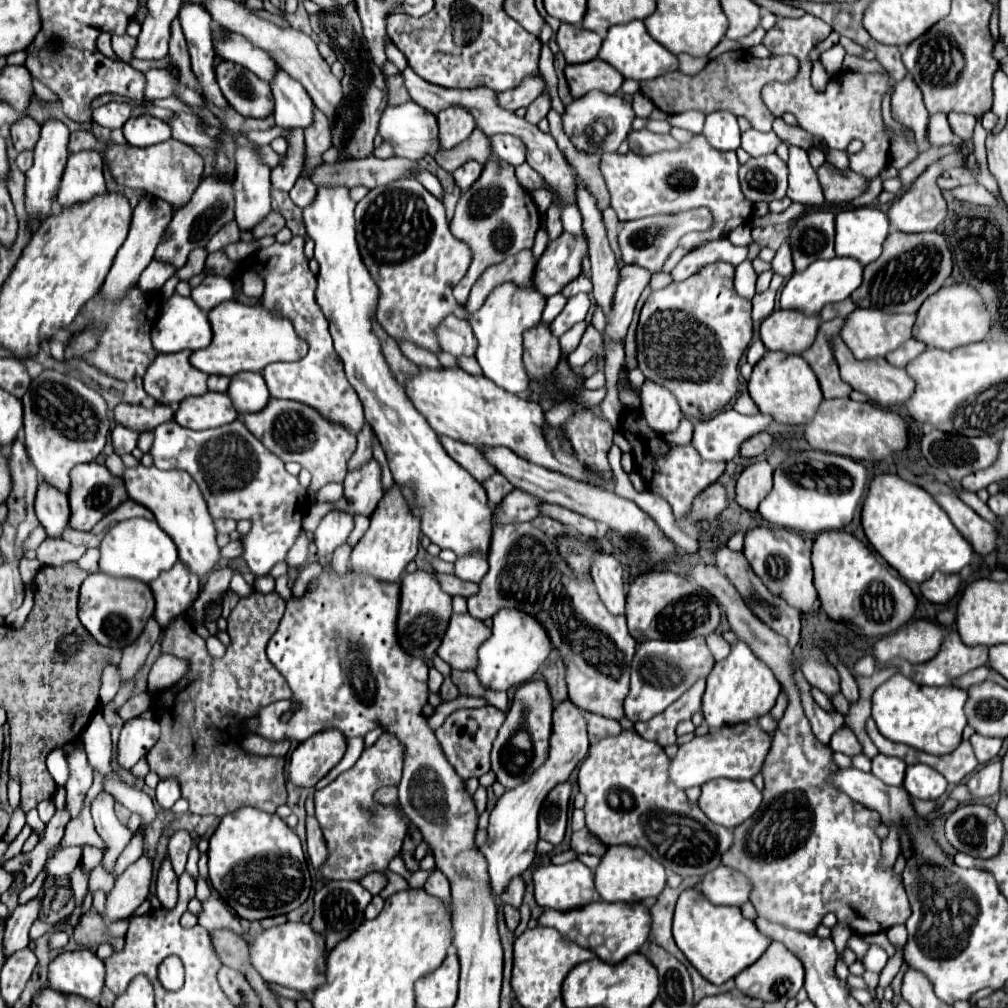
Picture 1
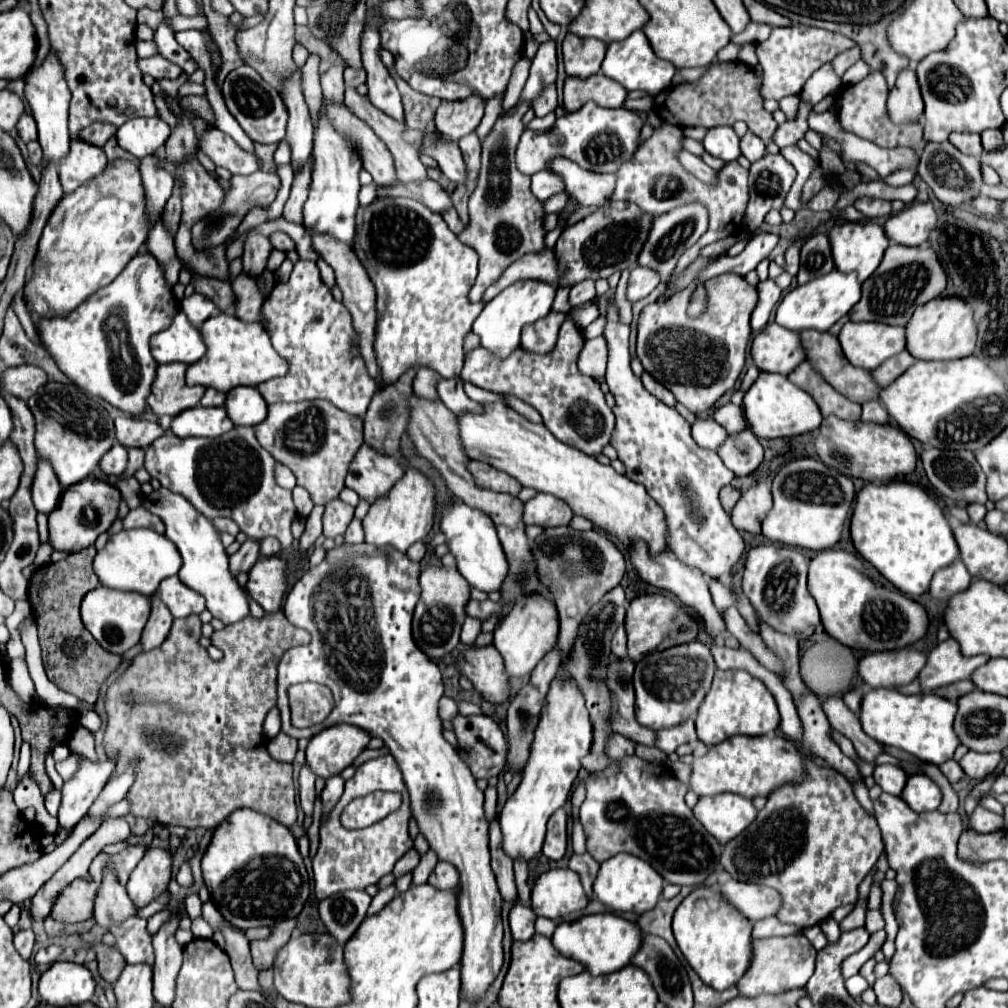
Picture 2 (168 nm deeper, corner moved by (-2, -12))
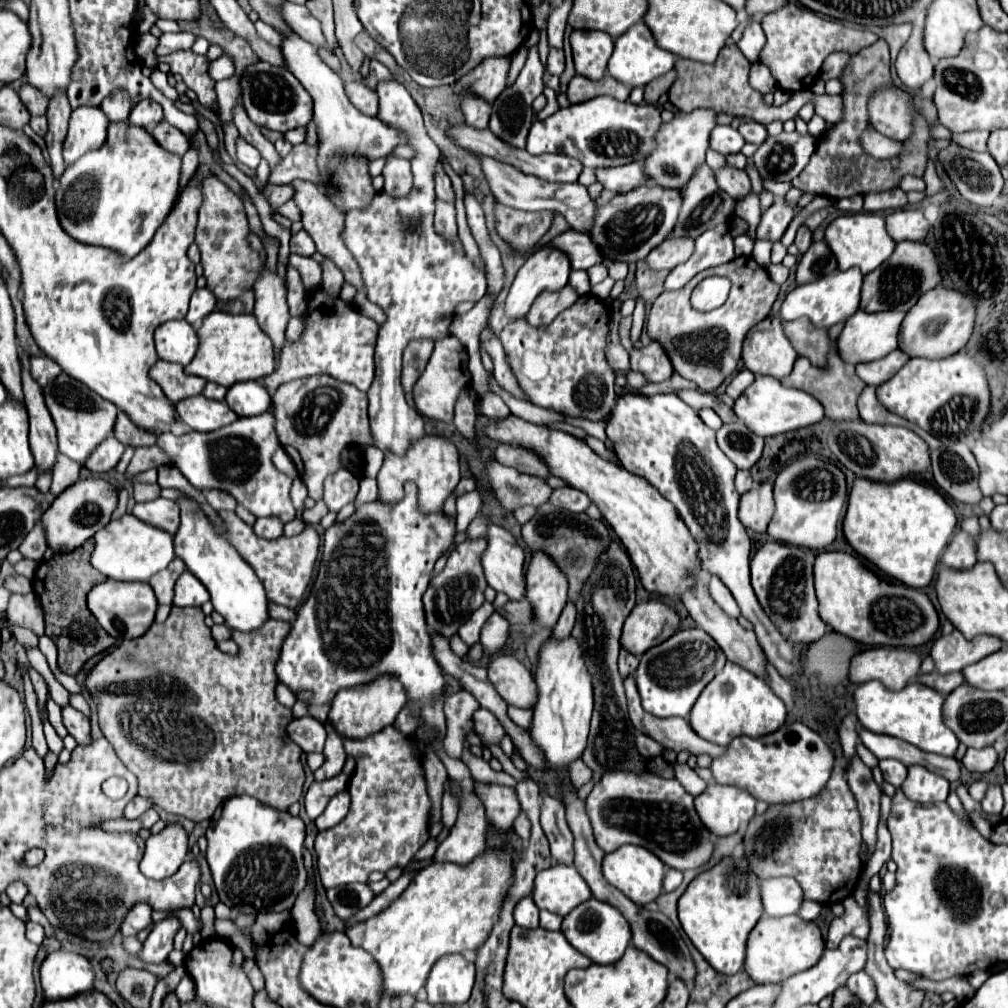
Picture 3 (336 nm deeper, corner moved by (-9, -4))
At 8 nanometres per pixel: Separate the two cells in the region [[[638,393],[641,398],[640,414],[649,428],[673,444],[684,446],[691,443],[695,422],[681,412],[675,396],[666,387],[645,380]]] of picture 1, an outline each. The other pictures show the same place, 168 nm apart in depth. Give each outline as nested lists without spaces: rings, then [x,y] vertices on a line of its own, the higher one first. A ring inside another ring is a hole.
[[[645,380],[638,393],[641,398],[640,414],[649,428],[662,435],[678,430],[683,412],[675,396],[666,387]]]
[[[682,413],[682,418],[680,418],[680,426],[676,432],[663,435],[666,441],[678,445],[687,445],[691,443],[694,434],[694,424],[695,422],[689,420],[686,414]]]

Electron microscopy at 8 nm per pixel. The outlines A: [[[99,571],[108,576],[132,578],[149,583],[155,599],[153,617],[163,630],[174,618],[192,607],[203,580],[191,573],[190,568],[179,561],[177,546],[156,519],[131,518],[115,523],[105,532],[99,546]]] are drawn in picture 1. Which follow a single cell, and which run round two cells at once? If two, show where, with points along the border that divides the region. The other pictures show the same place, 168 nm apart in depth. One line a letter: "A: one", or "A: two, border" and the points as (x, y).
A: two, border (178, 560), (172, 567), (162, 571), (149, 583)

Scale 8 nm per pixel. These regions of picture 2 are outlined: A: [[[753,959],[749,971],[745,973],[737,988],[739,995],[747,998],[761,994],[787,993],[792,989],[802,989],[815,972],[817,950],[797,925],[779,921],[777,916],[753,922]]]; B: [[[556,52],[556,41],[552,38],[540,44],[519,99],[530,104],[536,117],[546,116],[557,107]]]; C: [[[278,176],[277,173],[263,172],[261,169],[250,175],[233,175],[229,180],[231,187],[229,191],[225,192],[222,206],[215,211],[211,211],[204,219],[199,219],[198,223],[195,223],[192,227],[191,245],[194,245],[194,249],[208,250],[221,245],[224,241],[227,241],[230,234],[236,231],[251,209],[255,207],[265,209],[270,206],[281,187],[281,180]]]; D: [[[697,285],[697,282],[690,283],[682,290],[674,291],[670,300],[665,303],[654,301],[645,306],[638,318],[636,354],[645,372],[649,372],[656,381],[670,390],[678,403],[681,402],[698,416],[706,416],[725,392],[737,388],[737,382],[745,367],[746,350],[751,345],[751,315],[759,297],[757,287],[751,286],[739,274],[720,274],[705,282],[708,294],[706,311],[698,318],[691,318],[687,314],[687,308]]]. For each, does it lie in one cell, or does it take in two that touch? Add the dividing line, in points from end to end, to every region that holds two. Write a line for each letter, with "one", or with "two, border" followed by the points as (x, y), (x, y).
A: two, border (801, 932), (780, 936), (758, 937), (754, 940)
B: two, border (555, 82), (549, 83), (534, 98), (531, 104)
C: one
D: one

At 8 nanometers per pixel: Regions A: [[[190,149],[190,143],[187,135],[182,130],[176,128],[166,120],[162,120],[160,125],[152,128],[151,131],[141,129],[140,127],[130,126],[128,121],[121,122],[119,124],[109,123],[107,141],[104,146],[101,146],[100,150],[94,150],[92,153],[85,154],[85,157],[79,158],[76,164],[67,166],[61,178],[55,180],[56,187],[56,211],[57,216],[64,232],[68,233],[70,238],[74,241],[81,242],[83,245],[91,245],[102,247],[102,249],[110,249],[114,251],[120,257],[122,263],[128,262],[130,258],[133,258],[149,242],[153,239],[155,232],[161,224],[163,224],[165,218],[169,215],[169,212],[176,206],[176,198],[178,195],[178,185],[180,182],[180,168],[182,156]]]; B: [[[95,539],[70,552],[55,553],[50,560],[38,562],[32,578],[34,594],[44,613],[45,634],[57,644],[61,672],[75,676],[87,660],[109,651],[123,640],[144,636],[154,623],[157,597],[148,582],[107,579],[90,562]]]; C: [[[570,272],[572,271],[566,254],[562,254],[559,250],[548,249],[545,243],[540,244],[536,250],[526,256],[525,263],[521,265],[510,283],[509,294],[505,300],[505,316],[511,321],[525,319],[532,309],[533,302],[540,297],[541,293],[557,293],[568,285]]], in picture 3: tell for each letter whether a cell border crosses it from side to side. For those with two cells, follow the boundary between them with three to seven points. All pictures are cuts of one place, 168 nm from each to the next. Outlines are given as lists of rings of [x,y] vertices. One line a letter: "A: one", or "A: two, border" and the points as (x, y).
A: two, border (150, 131), (152, 138), (162, 148), (168, 153), (181, 157)
B: two, border (108, 579), (97, 583), (88, 592), (86, 606), (96, 621), (119, 641)
C: one

